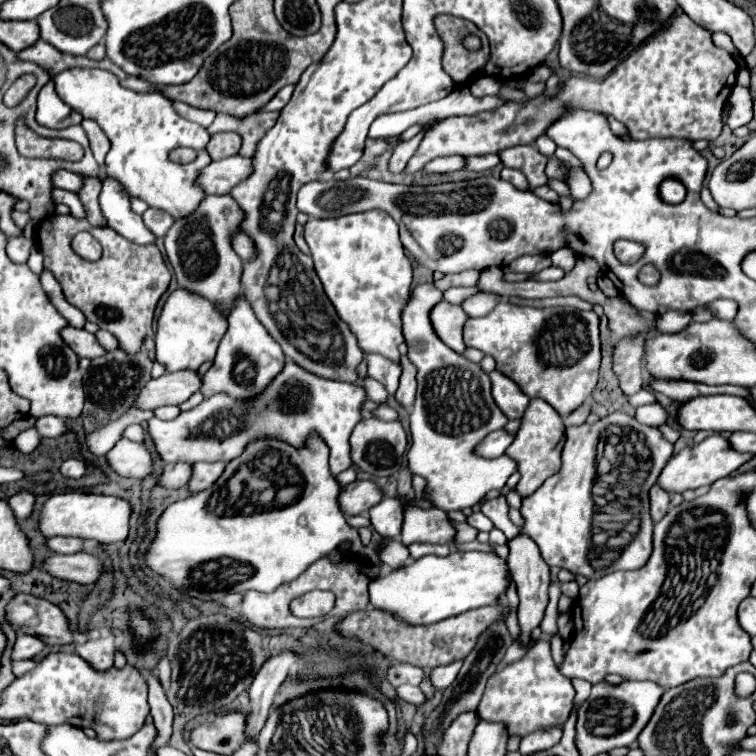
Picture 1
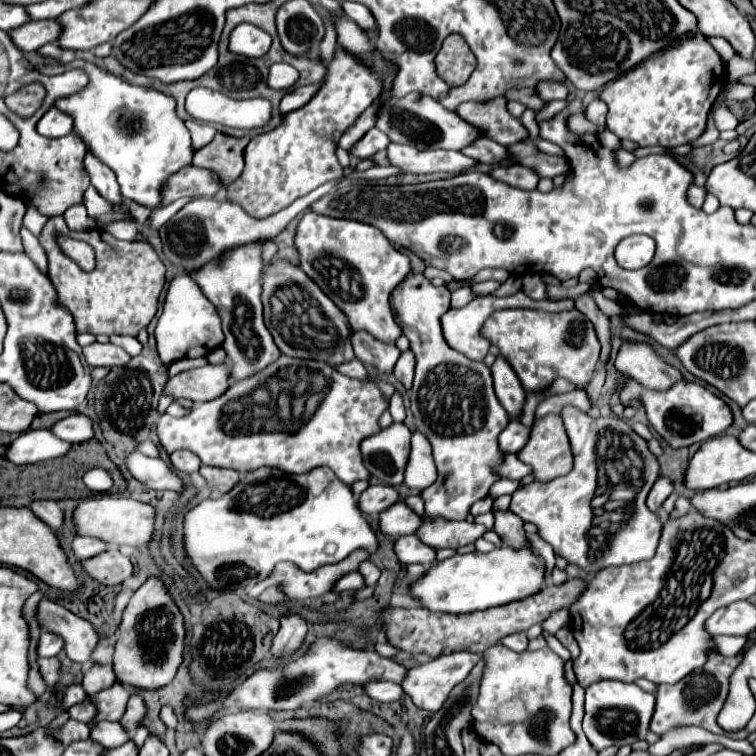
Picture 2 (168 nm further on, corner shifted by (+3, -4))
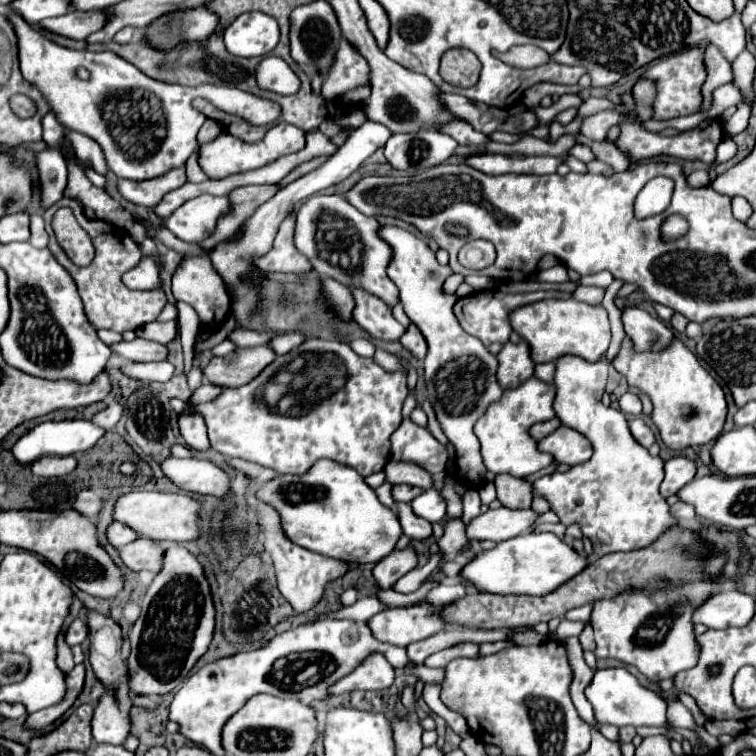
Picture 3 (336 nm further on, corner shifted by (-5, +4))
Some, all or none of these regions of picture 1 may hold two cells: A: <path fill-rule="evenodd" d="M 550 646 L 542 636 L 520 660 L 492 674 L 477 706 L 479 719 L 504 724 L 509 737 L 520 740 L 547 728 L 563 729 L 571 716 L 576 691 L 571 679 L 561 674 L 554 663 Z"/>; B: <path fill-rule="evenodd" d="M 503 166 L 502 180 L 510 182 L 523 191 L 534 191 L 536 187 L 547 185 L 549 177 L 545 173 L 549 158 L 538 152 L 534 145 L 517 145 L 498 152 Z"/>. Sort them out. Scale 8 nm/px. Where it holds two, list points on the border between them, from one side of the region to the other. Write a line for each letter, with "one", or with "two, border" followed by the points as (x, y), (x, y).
A: one
B: two, border (505, 167), (518, 168), (525, 175), (529, 190)

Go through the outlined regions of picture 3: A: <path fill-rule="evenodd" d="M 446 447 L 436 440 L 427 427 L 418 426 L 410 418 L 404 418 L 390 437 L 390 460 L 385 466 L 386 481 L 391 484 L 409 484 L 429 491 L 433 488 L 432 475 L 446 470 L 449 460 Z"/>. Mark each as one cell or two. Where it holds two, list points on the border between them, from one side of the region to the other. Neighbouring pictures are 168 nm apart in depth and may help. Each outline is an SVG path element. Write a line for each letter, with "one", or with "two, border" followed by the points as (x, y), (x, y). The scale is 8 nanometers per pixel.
A: two, border (390, 459), (418, 463), (432, 474)

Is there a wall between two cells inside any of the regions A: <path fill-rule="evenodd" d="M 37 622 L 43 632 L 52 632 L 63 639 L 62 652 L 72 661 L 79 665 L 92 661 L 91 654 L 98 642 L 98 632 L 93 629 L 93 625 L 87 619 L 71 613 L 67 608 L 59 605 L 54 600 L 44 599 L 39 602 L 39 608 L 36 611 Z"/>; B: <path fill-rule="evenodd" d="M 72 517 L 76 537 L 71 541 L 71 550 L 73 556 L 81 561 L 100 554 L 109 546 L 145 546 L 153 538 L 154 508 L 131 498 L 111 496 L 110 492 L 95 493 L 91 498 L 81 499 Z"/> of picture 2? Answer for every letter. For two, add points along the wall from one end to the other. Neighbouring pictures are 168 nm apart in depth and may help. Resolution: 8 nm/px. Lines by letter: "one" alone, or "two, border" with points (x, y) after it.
A: one
B: two, border (76, 535), (90, 535), (104, 540), (109, 545)

